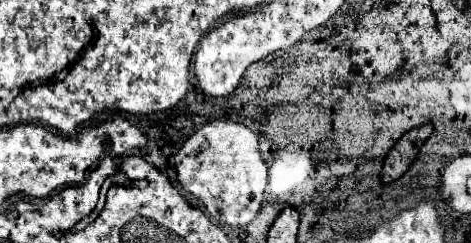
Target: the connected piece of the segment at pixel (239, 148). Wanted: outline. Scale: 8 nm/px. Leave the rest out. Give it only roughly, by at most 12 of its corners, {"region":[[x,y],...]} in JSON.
{"region":[[233,120],[197,130],[177,182],[205,212],[247,226],[267,166]]}

